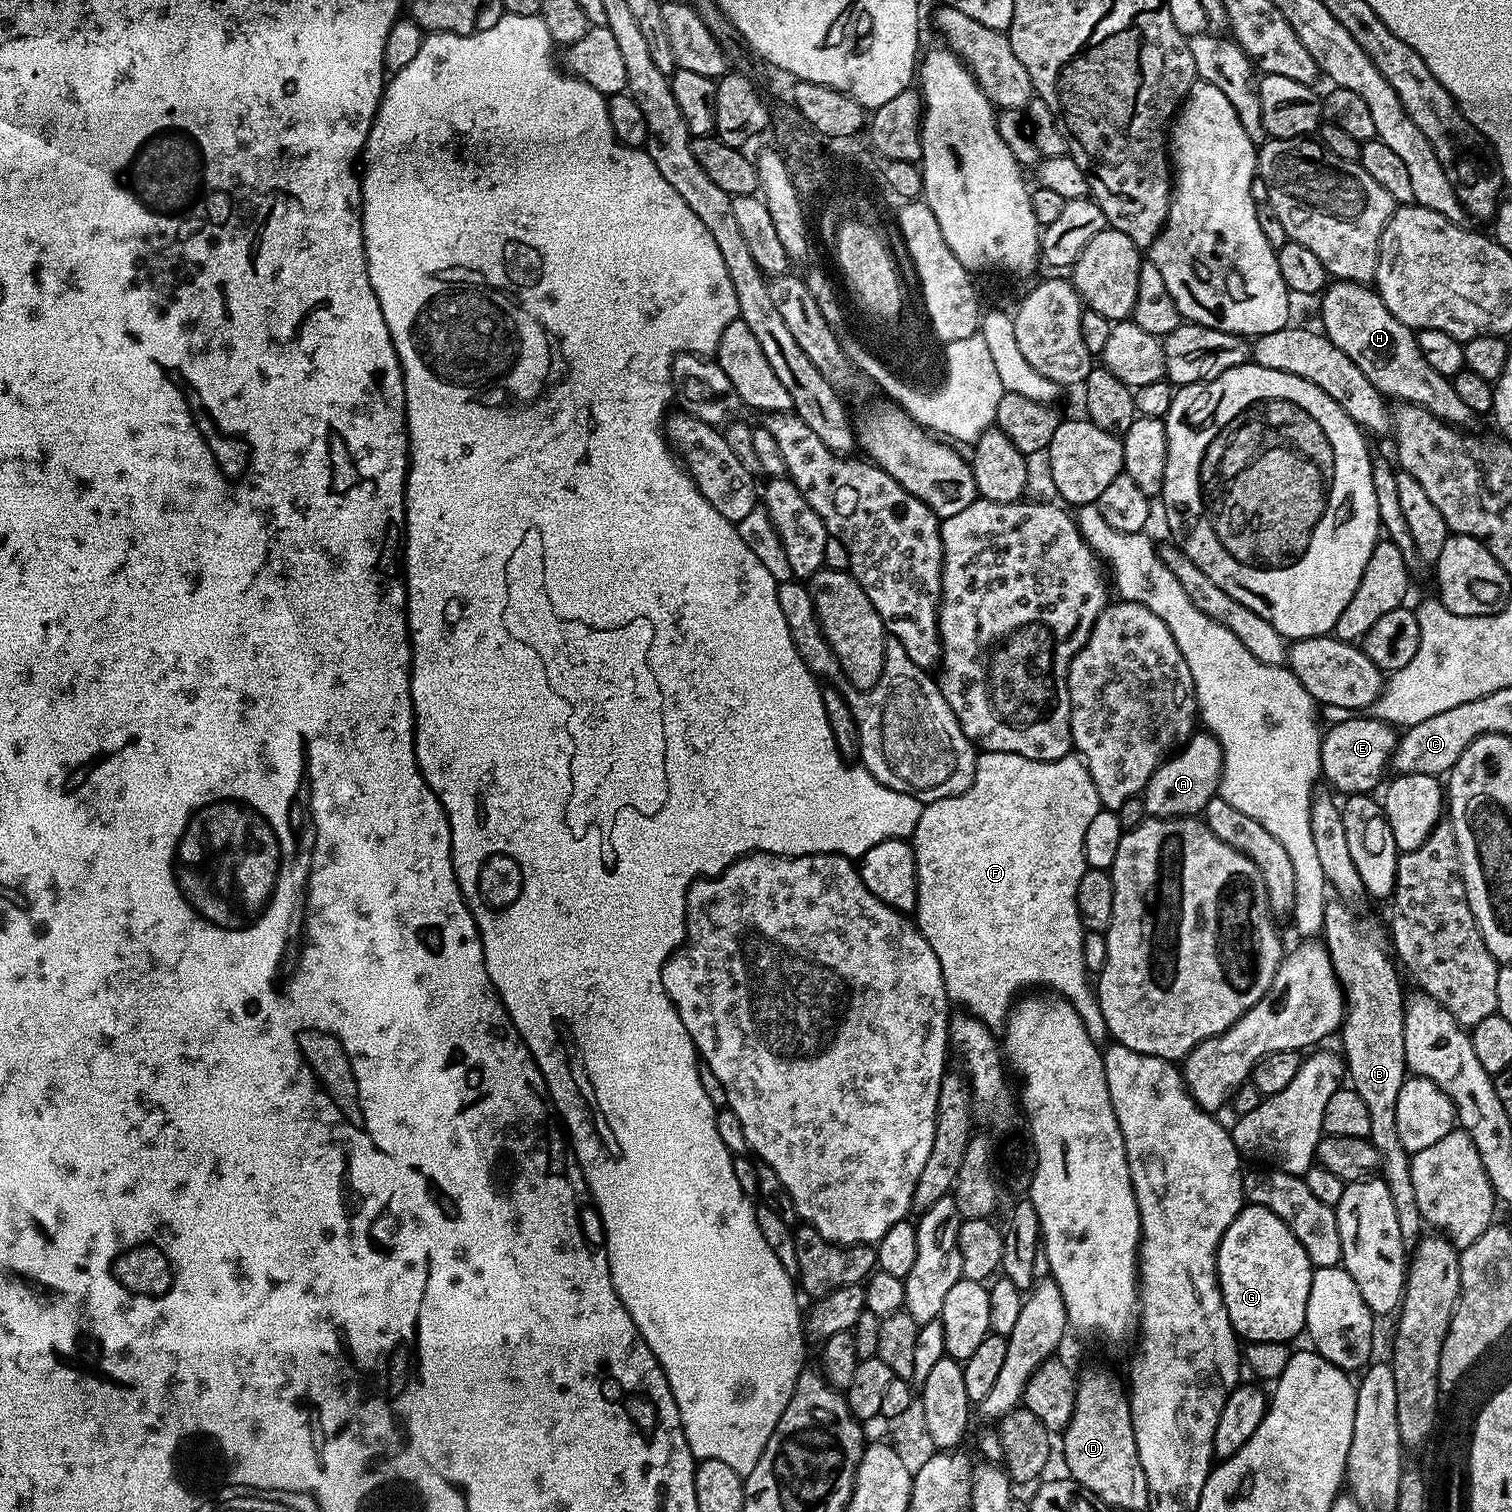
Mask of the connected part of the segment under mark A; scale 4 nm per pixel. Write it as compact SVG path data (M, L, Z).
M1207 730L1192 733L1183 745L1184 750L1164 761L1150 778L1148 787L1142 793L1144 808L1149 817L1157 820L1196 818L1204 807L1217 795L1222 770L1220 744Z

